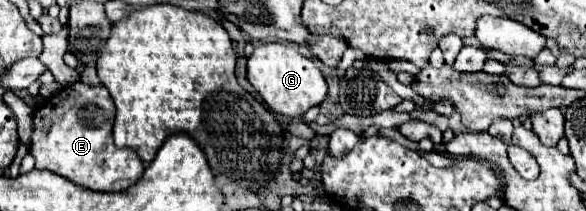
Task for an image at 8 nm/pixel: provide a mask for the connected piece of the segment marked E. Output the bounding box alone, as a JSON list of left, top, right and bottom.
[30,82,144,192]

